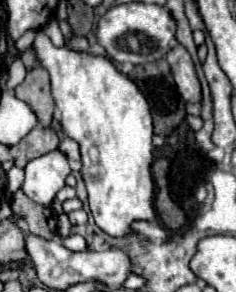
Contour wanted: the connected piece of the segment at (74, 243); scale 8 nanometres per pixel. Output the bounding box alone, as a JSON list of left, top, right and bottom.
[62,235,88,251]

